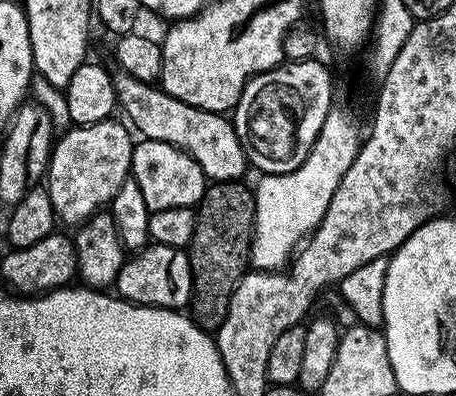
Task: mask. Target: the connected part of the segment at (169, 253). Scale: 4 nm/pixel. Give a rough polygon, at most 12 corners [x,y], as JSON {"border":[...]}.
{"border":[[151,243],[124,260],[113,289],[135,305],[190,306],[188,254]]}

